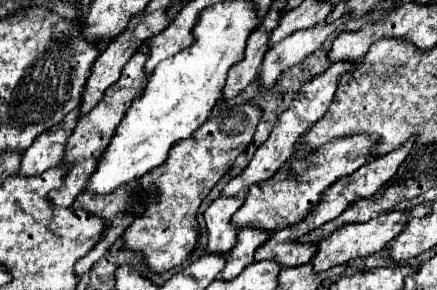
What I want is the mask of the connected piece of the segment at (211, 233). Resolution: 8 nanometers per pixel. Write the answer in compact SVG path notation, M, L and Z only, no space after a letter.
M244 194L236 196L236 198L220 196L204 212L204 220L208 226L208 246L206 246L208 254L222 256L222 254L228 254L228 250L234 246L236 228L230 224L230 218L242 206L244 198L246 198Z

